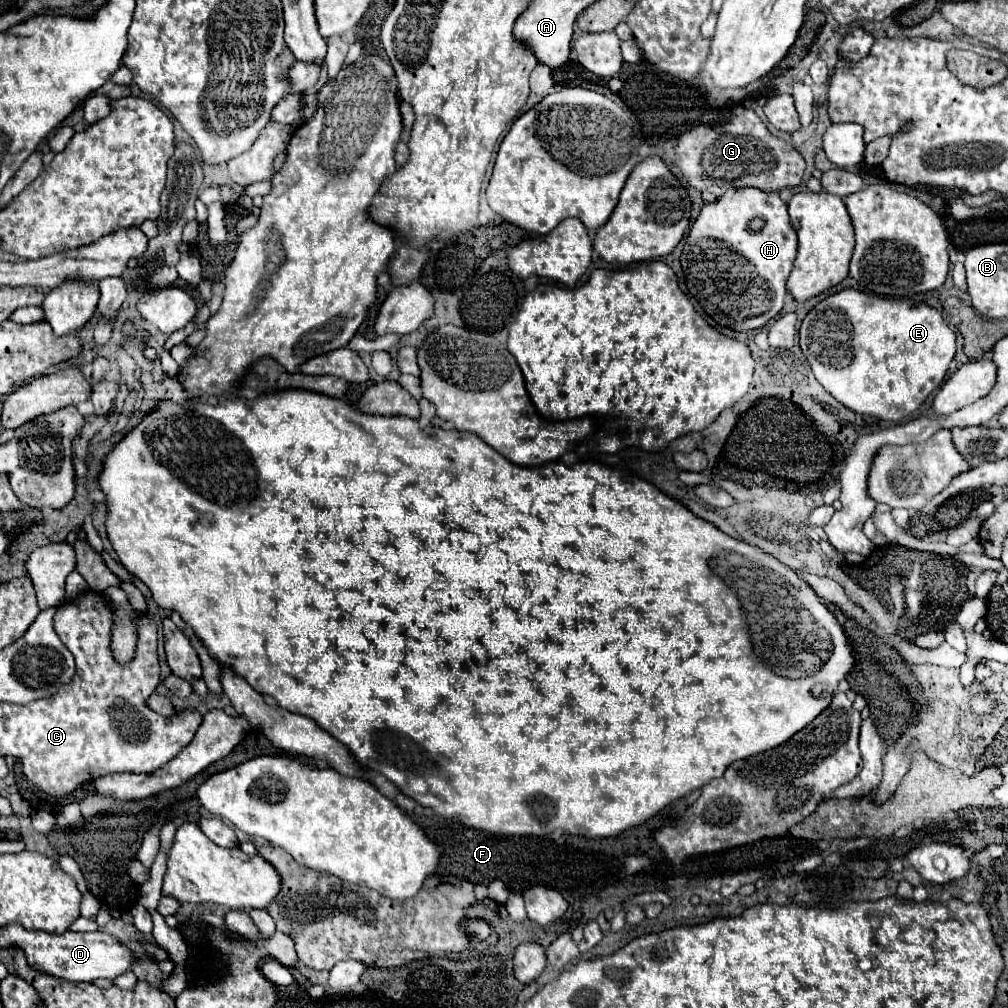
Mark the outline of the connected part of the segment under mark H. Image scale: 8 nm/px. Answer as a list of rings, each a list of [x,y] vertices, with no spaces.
[[[730,188],[716,202],[702,208],[698,220],[690,228],[682,250],[682,270],[688,292],[698,300],[708,316],[720,326],[734,330],[754,330],[768,324],[784,306],[786,280],[796,258],[796,232],[788,218],[788,206],[776,192],[758,188]]]

